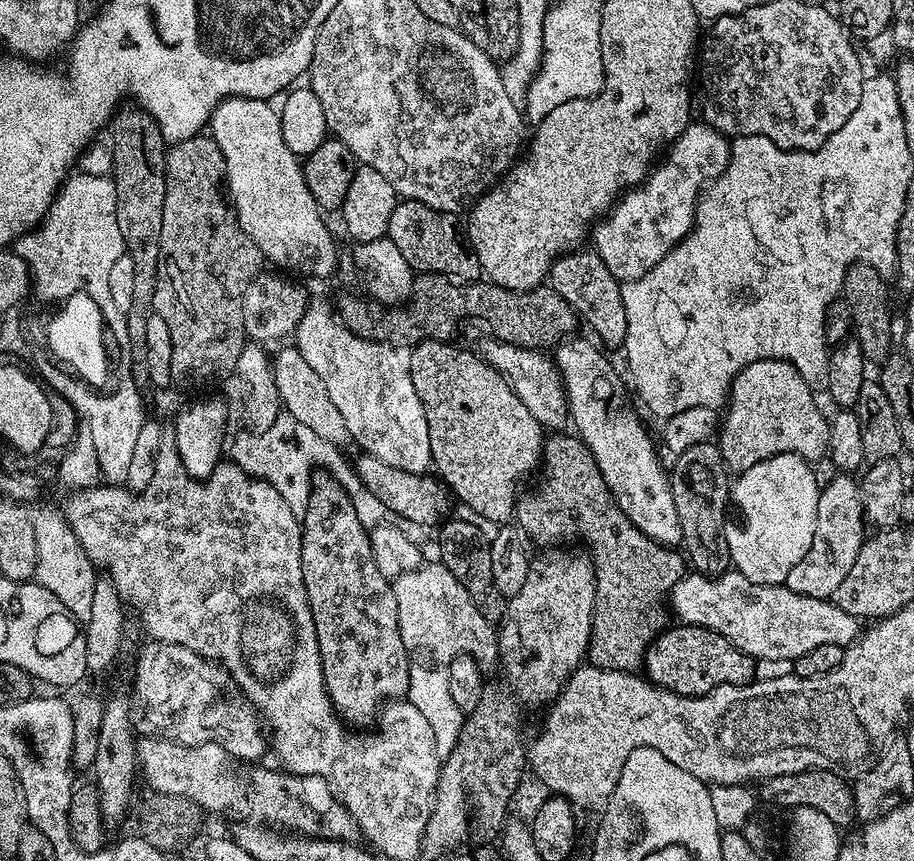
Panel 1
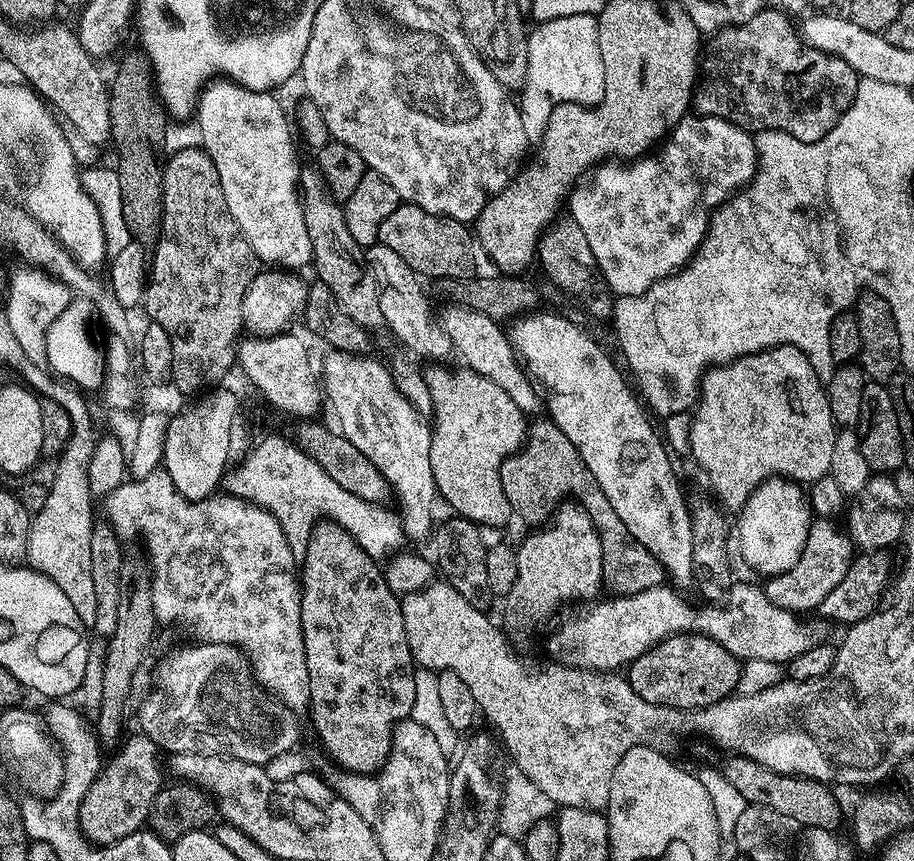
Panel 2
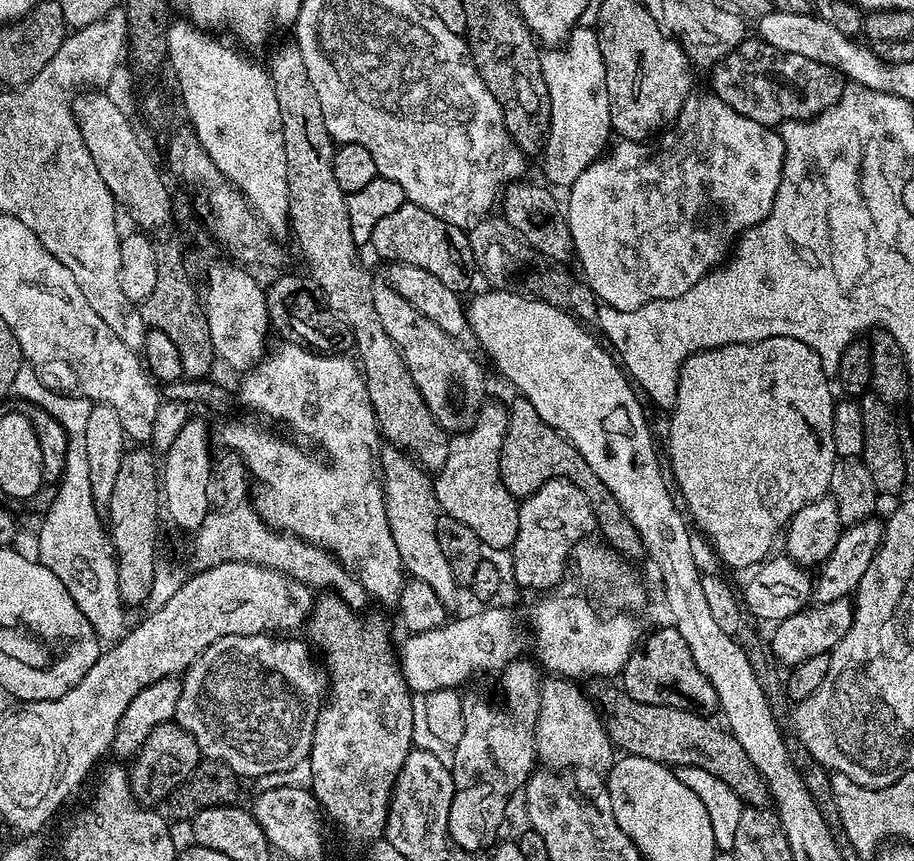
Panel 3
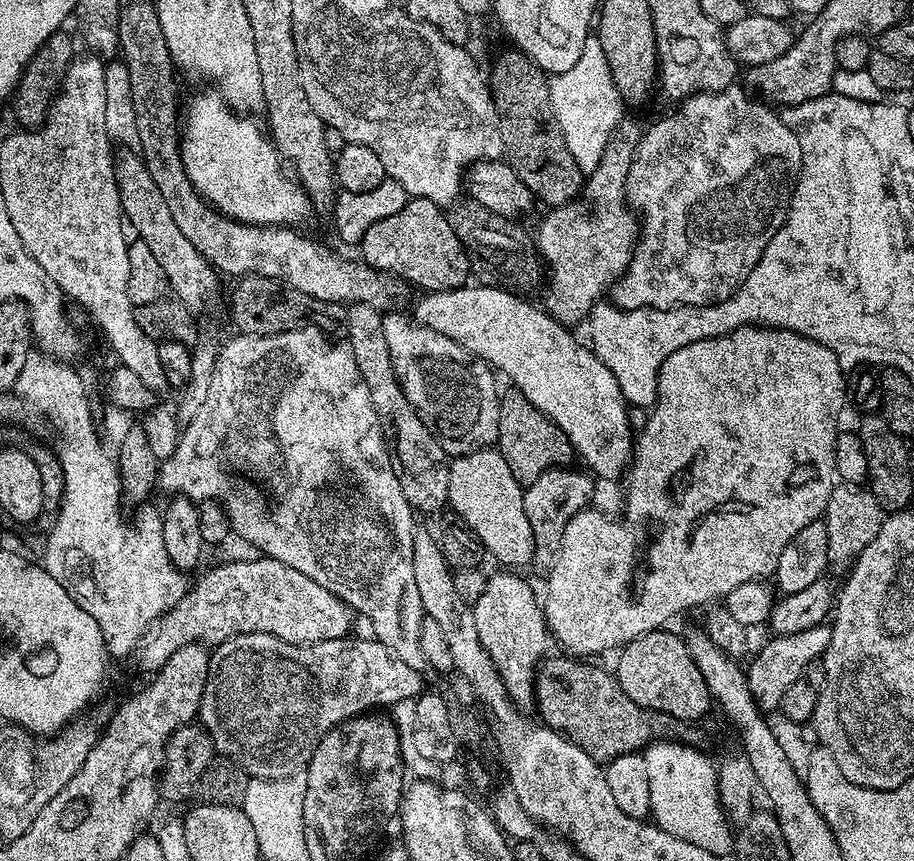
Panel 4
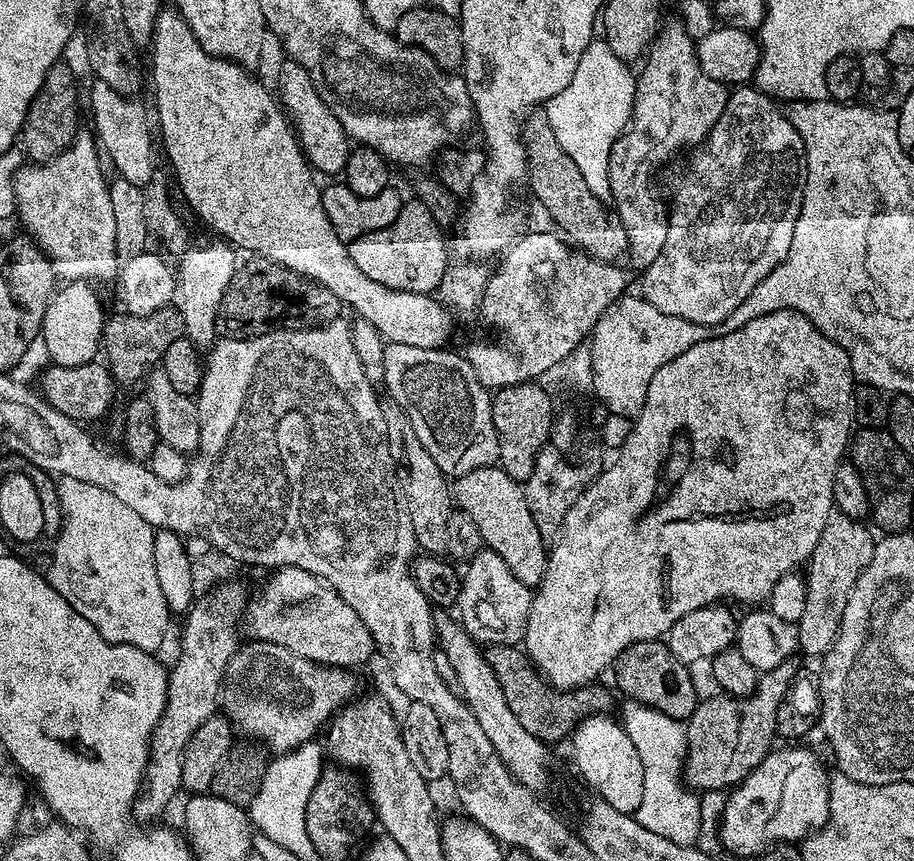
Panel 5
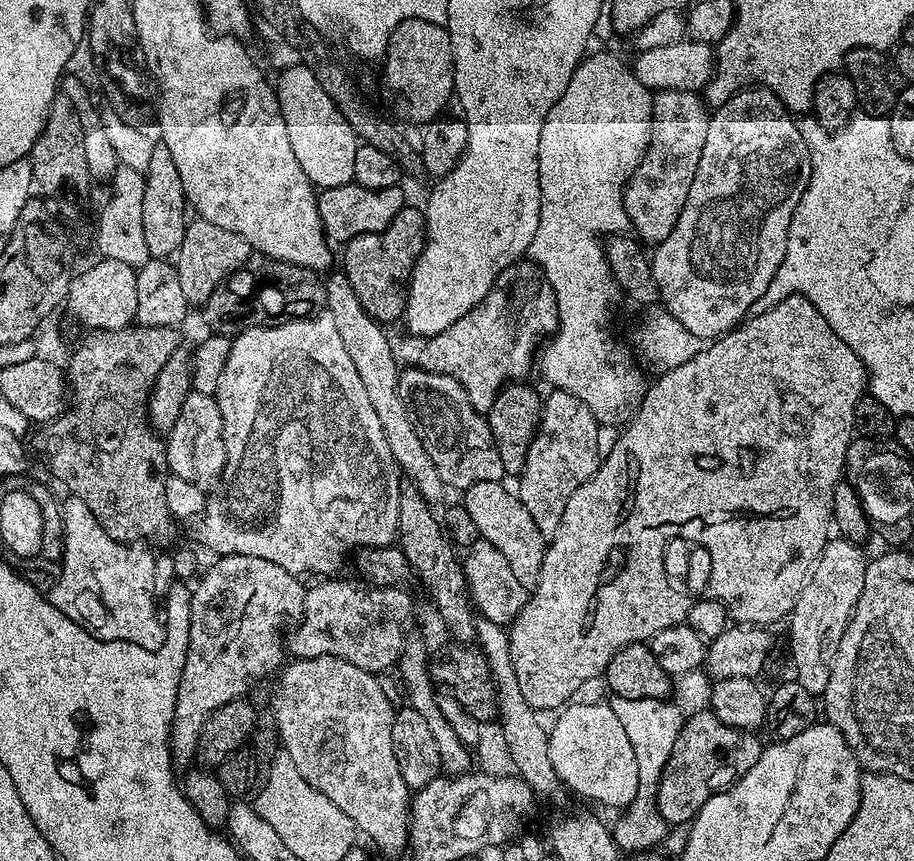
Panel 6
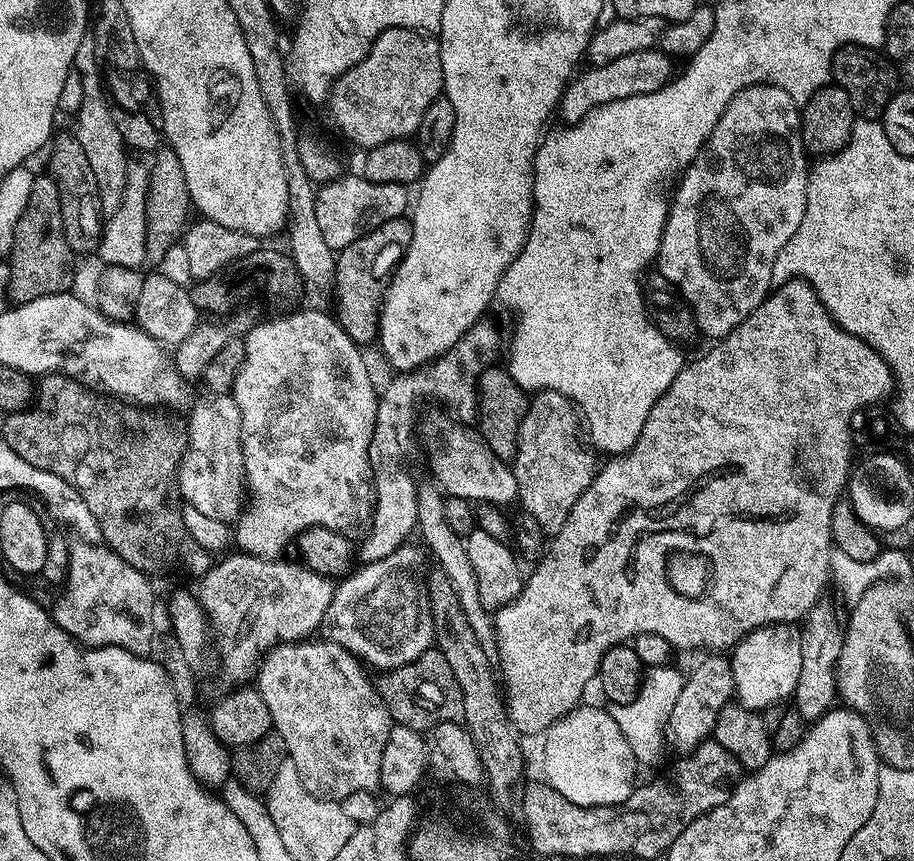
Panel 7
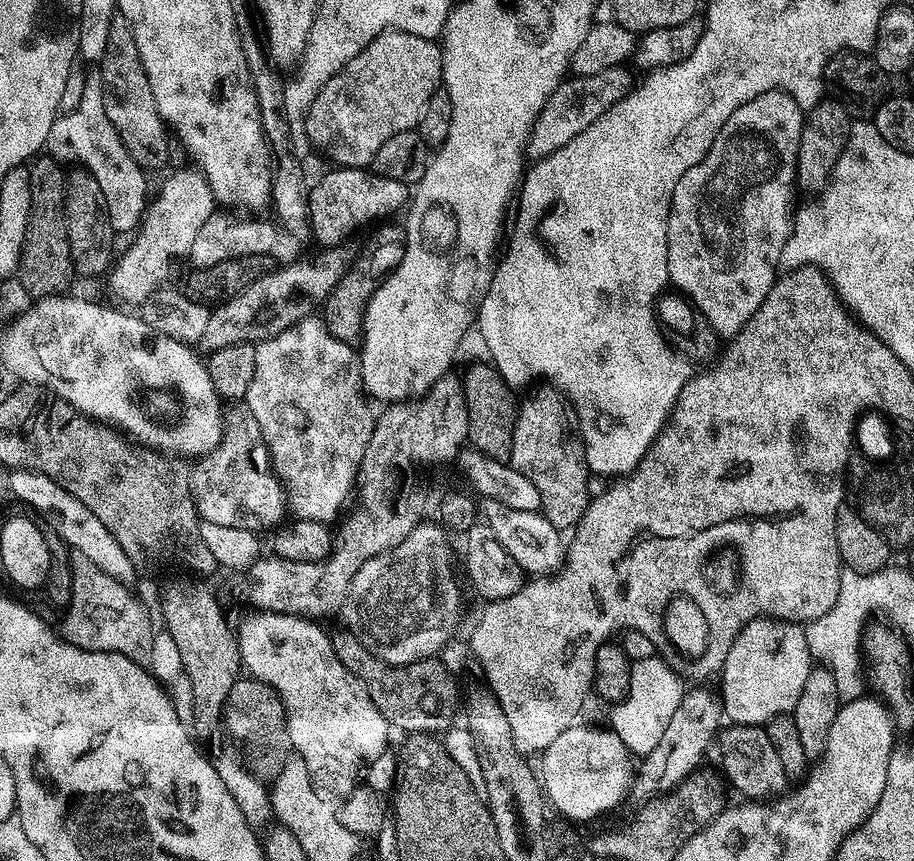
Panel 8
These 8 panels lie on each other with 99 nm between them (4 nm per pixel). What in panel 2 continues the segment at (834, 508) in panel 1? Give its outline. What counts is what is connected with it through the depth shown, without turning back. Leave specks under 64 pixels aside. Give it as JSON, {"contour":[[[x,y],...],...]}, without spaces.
{"contour":[[[824,520],[811,525],[805,546],[797,564],[786,573],[769,576],[763,581],[762,587],[766,598],[786,612],[805,614],[811,610],[819,609],[822,598],[842,582],[848,573],[848,565],[854,559],[854,545],[843,531],[834,526],[835,523]]]}

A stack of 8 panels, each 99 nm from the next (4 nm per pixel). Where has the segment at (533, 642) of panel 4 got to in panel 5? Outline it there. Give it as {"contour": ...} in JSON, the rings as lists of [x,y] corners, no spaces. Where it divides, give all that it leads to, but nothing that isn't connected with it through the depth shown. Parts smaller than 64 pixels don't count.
{"contour":[[[487,550],[479,552],[478,555],[467,561],[462,572],[462,583],[460,586],[460,608],[459,623],[472,636],[473,640],[484,646],[494,644],[519,645],[524,639],[524,631],[528,625],[528,615],[534,595],[533,589],[527,588],[498,558],[498,554]]]}

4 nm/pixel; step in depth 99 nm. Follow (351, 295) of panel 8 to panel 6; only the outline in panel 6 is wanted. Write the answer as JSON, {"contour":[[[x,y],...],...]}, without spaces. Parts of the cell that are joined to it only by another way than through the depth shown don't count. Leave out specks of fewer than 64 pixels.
{"contour":[[[406,206],[386,226],[386,230],[374,234],[362,234],[343,245],[344,277],[354,286],[354,294],[358,294],[358,302],[362,302],[365,312],[369,312],[375,320],[389,322],[398,320],[404,315],[404,305],[408,295],[408,282],[412,278],[412,267],[416,259],[424,253],[424,240],[428,237],[426,216],[412,206]]]}

